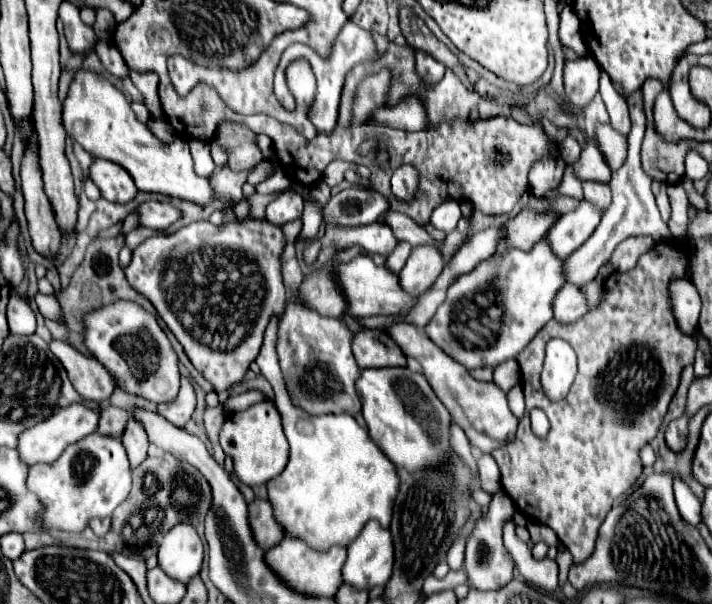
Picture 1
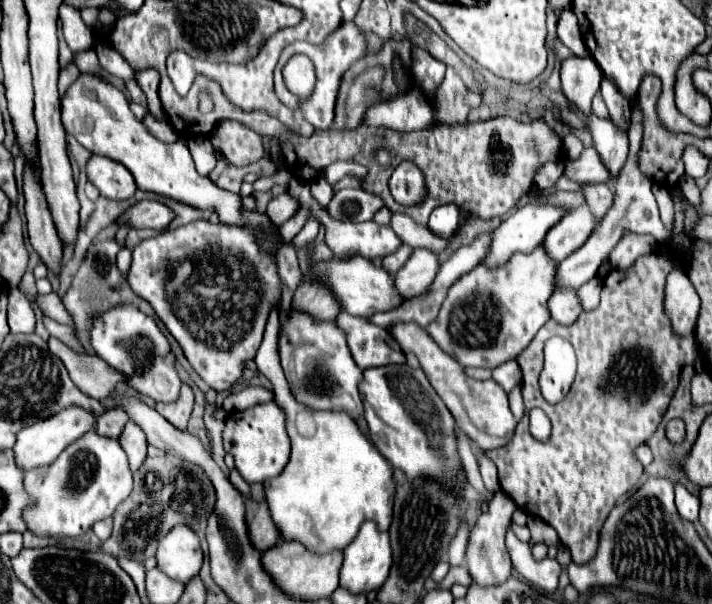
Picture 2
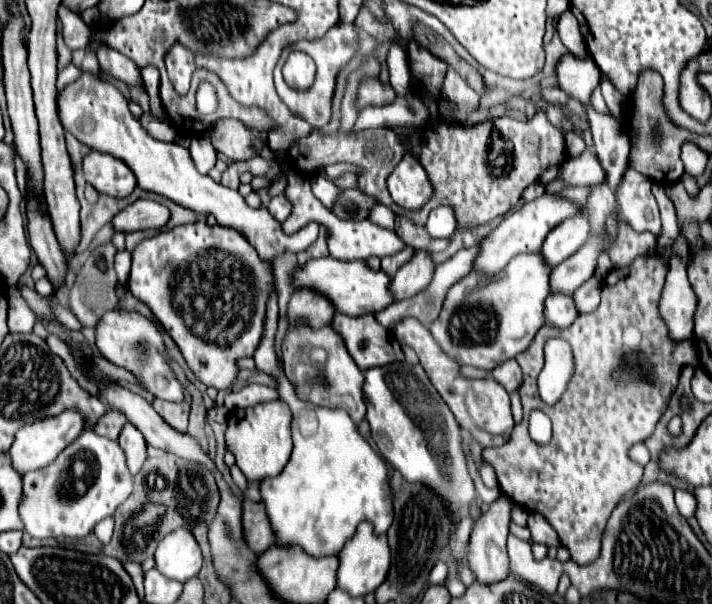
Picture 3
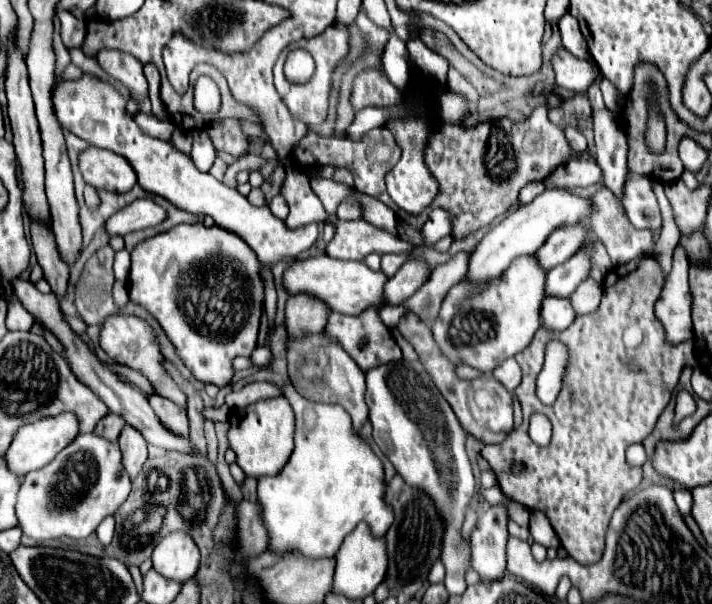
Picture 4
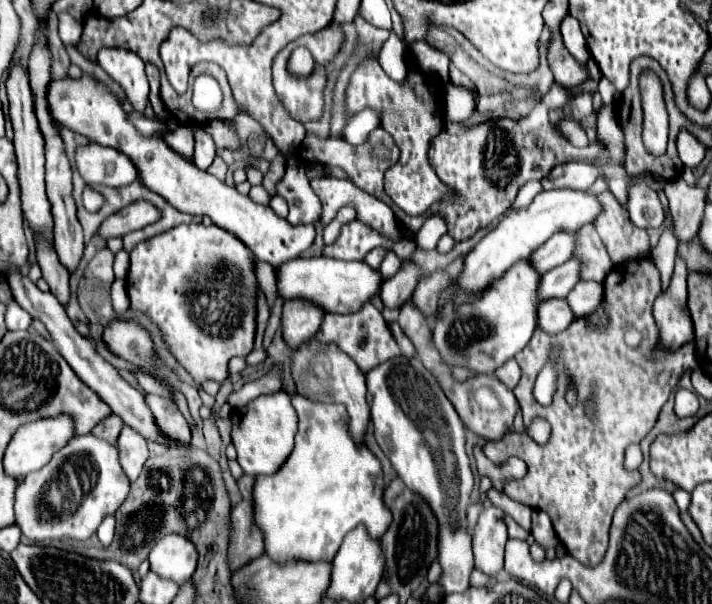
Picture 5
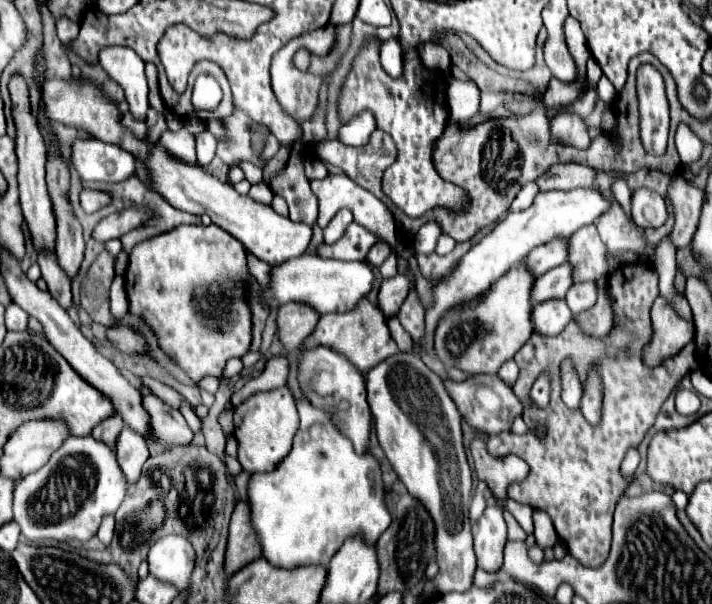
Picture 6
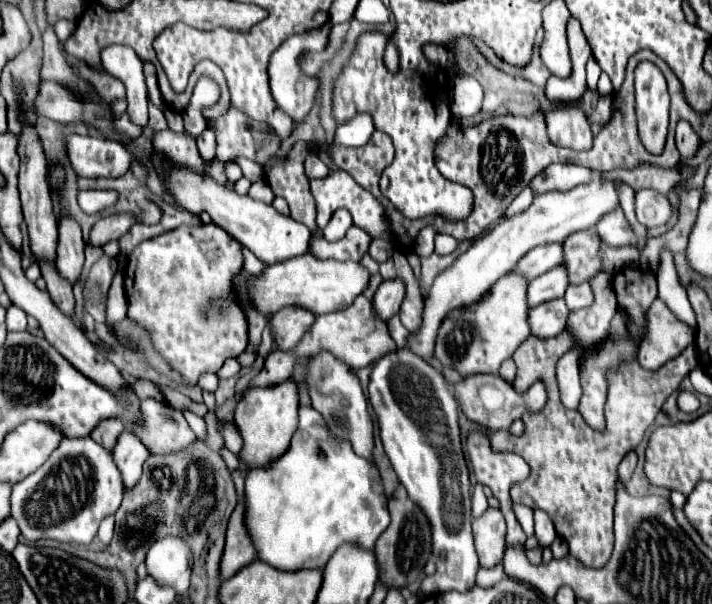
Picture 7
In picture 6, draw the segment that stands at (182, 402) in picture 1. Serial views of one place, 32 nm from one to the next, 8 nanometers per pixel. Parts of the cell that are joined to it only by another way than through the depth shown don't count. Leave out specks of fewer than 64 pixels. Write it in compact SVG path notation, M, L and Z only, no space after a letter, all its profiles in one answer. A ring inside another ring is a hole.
M154 394L144 396L144 408L150 414L152 440L164 448L188 446L192 442L192 430L188 428L180 410L172 408Z

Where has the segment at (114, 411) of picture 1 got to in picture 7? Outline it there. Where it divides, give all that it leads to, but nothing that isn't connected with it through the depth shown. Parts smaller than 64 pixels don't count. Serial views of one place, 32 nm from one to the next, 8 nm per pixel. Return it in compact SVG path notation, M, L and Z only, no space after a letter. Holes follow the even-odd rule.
M112 418L112 420L100 422L100 424L92 430L90 436L92 436L98 444L102 444L104 448L112 450L122 430L124 430L124 420L122 420L122 418Z

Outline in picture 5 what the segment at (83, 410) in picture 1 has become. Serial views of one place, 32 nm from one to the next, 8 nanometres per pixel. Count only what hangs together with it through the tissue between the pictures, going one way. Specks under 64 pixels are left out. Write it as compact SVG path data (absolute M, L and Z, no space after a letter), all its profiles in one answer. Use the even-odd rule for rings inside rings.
M60 414L56 418L44 418L44 420L36 420L36 422L28 422L24 426L20 426L16 430L16 434L12 436L6 454L2 458L4 462L4 470L14 476L16 480L22 480L26 474L40 470L44 464L48 464L50 456L54 456L60 448L64 448L64 444L68 444L68 440L74 436L74 420L68 414Z

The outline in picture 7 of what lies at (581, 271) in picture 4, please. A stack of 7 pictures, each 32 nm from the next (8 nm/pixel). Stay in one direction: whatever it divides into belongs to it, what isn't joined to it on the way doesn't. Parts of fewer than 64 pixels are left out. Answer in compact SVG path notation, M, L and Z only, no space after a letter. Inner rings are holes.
M556 266L550 272L538 276L536 280L530 282L528 304L530 304L530 308L534 308L546 300L562 298L566 288L568 288L568 272L564 266Z

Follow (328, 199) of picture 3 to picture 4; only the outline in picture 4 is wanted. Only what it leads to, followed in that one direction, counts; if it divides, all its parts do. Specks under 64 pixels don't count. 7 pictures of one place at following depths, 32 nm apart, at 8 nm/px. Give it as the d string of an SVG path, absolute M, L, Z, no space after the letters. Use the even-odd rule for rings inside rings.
M312 176L310 184L312 184L314 194L320 198L320 202L324 204L324 208L330 214L336 214L338 204L352 192L352 188L348 188L340 182L334 182L330 178L322 178L322 176Z

